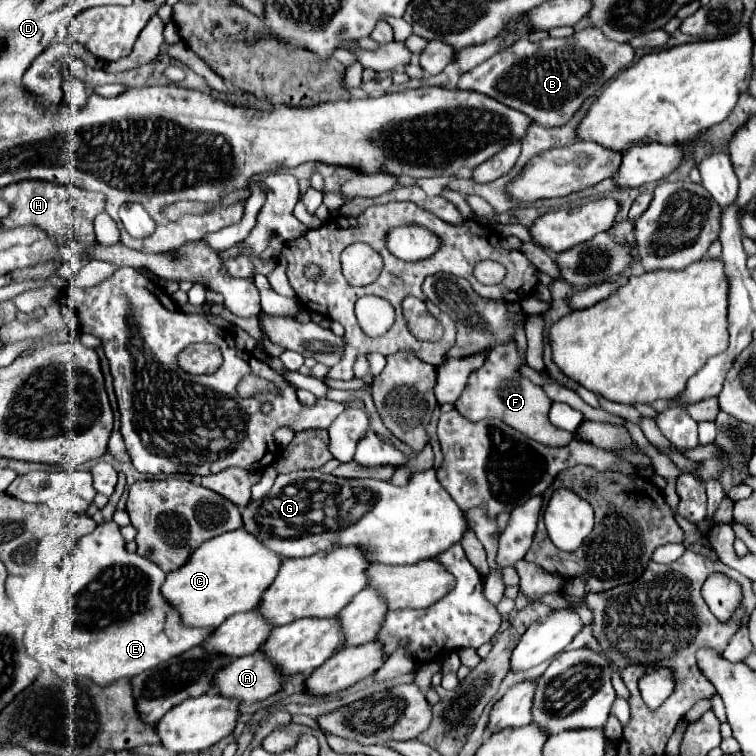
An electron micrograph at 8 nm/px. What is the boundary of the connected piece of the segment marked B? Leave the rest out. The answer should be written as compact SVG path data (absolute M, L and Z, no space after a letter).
M584 28L570 38L560 38L560 40L546 38L536 44L532 44L528 38L520 38L516 44L508 46L506 50L502 50L496 56L478 64L472 72L464 72L462 78L458 80L458 88L462 88L462 90L472 88L480 94L496 98L502 104L524 112L526 116L532 118L532 122L552 128L552 126L566 124L572 118L572 114L582 106L582 102L586 98L594 96L616 72L630 66L632 58L634 58L634 54L632 54L630 44L618 44L618 42L606 40L602 36L602 32L598 32L598 28Z

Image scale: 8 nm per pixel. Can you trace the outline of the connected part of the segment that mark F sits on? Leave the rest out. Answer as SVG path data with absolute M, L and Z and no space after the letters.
M506 344L506 348L498 348L498 352L490 352L484 366L478 372L470 374L462 396L454 404L456 410L462 412L462 416L468 418L470 422L480 422L484 418L496 418L544 446L570 444L574 440L574 434L554 428L550 424L548 410L550 410L552 400L544 394L540 386L534 386L530 380L522 378L516 372L520 364L526 364L526 360L522 354L518 354L514 344Z

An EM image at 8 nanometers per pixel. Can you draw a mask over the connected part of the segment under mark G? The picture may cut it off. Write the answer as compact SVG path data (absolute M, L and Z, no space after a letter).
M434 468L414 474L406 486L392 486L382 480L348 480L320 470L280 474L264 498L252 500L246 508L242 508L242 522L242 528L248 534L256 536L268 550L274 550L282 558L304 558L338 546L356 546L372 564L392 566L434 558L438 552L450 548L450 544L460 542L462 532L468 526L458 504L444 488L440 488Z

